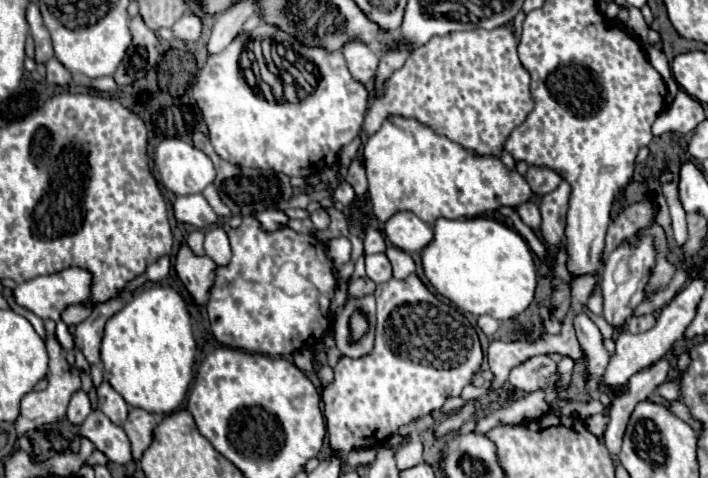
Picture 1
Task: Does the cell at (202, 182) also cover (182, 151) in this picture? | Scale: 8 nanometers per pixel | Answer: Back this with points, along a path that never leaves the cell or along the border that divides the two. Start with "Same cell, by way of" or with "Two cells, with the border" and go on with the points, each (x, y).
Same cell, by way of (192, 165)

